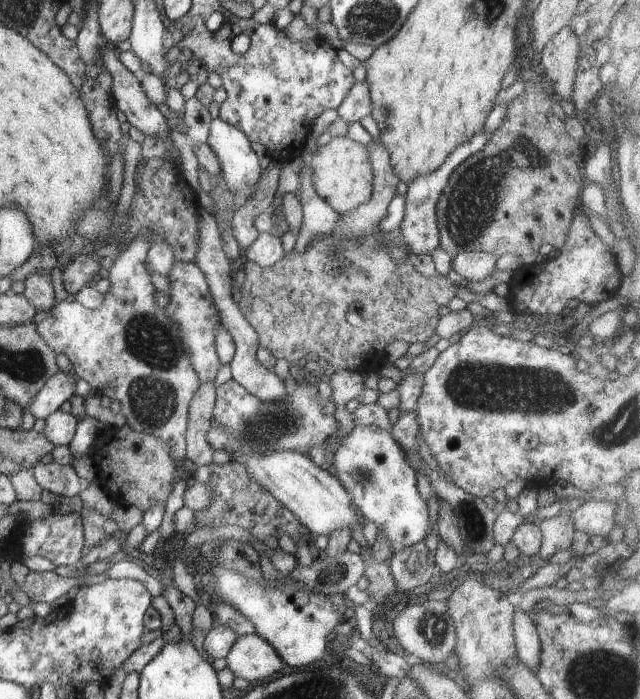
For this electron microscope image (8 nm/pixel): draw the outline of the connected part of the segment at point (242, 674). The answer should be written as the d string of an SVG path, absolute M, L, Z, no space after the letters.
M256 633L238 638L225 658L230 672L249 683L270 678L284 667L278 652Z

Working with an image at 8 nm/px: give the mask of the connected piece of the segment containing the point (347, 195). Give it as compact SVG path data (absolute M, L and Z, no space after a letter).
M307 134L306 138L304 153L309 151L316 154L308 162L312 166L312 186L322 200L339 215L353 213L356 208L370 200L374 174L368 146L347 137L333 137L326 146L318 146L314 136Z

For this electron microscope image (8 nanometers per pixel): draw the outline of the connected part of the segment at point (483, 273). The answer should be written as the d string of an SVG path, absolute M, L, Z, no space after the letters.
M482 251L460 252L451 258L451 269L465 281L482 282L494 272L497 258Z

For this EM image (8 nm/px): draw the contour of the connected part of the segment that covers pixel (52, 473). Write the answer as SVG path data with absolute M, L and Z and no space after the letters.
M58 459L51 464L40 462L32 469L32 474L43 490L57 496L70 498L80 495L86 485L86 482L78 477L72 465L58 464Z

